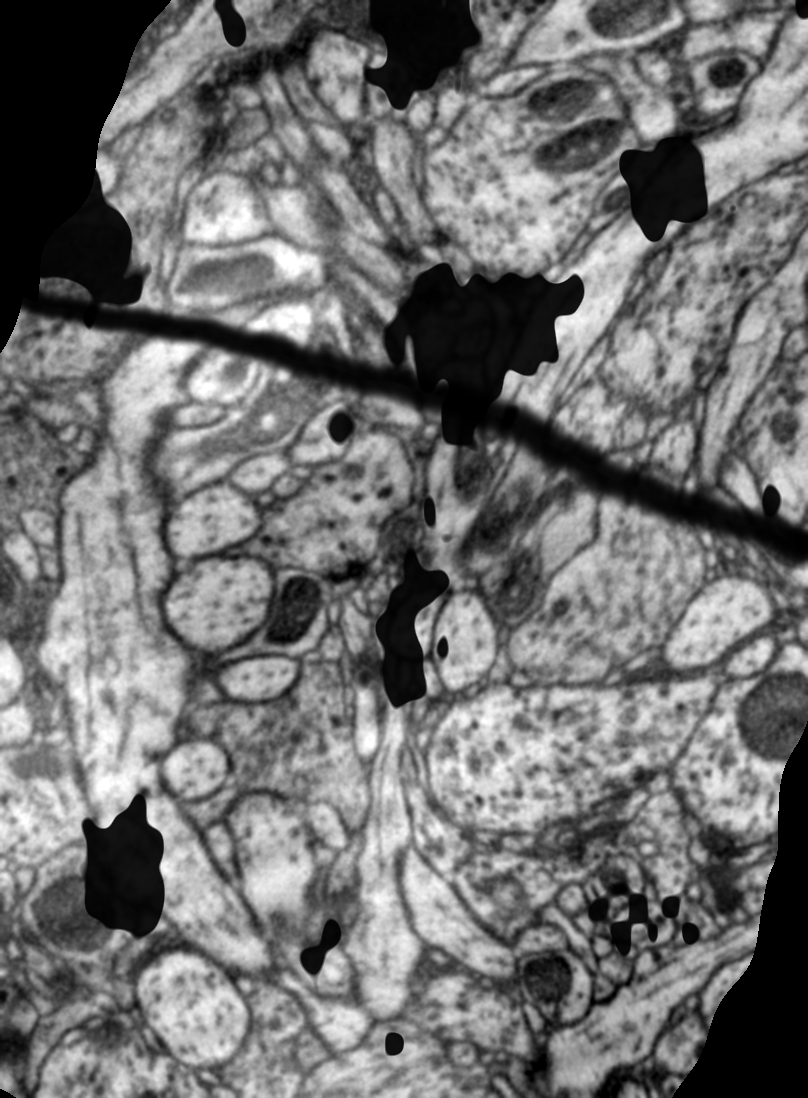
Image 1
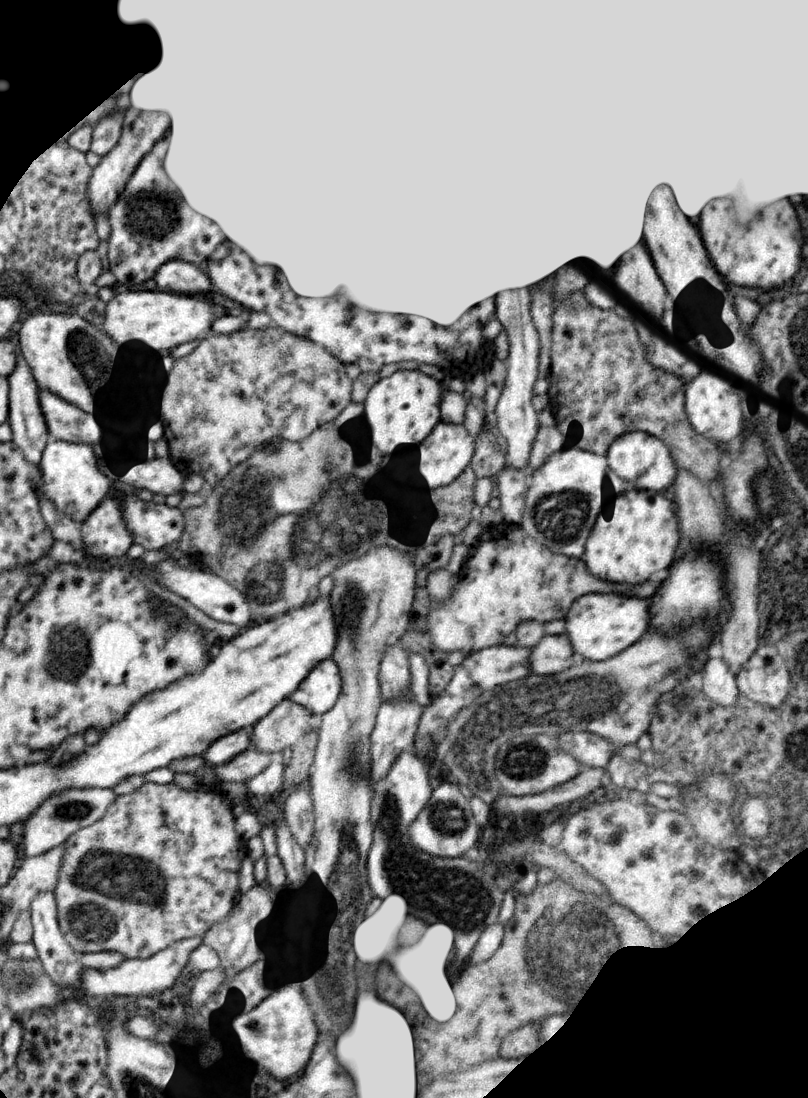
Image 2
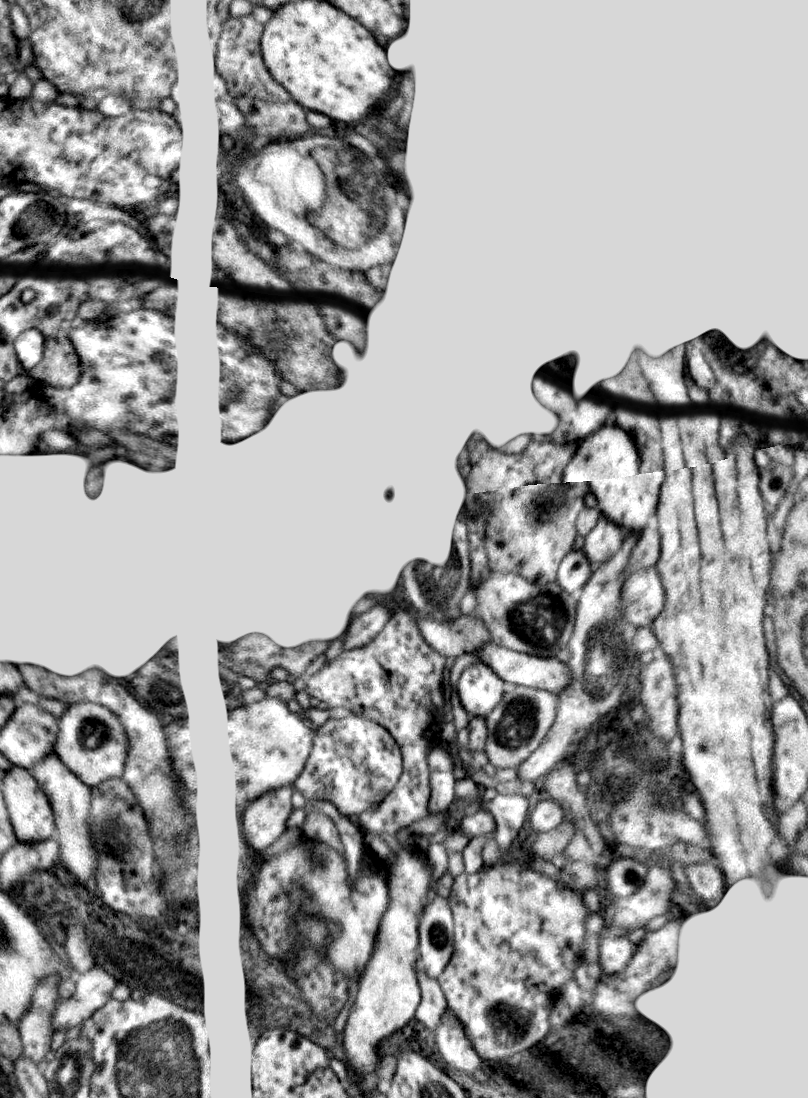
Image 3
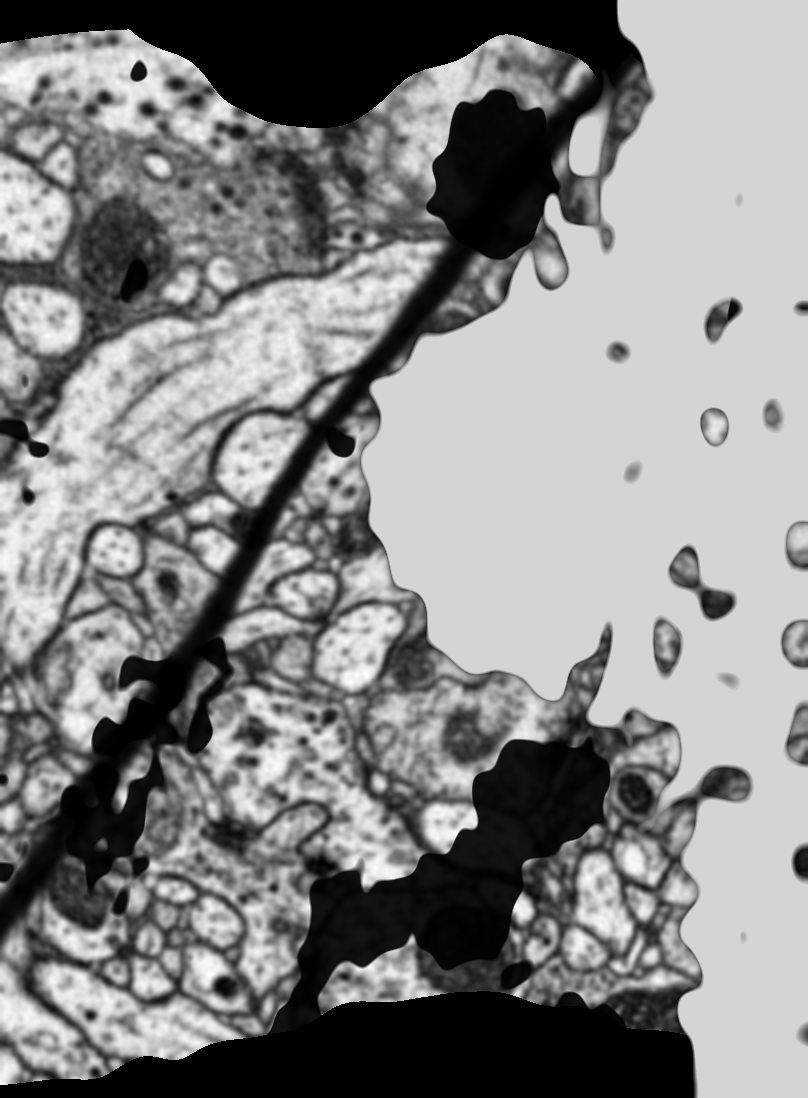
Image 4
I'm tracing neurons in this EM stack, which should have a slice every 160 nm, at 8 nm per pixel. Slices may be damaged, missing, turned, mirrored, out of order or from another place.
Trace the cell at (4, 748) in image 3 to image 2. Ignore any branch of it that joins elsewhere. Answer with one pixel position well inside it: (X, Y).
(68, 424)

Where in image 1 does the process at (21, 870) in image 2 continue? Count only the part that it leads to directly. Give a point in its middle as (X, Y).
(753, 31)

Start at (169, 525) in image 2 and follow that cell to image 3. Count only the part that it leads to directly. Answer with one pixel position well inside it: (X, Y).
(262, 747)

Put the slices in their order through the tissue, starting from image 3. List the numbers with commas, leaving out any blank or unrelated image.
3, 4, 1, 2

